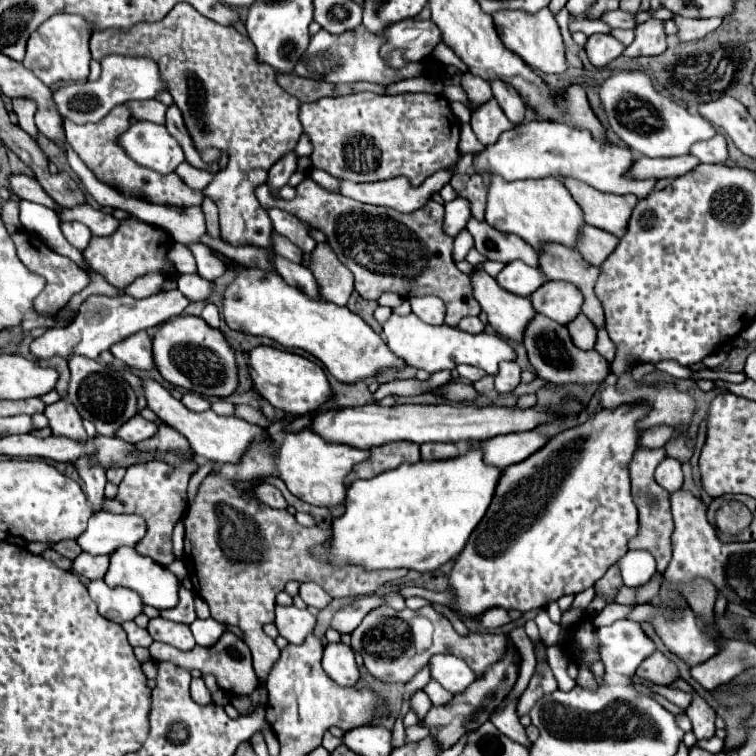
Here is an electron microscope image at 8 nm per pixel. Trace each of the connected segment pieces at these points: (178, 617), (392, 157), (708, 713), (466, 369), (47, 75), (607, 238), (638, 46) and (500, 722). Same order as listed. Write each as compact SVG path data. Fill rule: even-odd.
M181 584L179 587L179 603L177 603L177 607L167 609L167 611L161 611L161 617L191 625L197 619L195 609L193 609L193 599L195 599L195 595L191 591L187 591Z
M355 93L323 97L313 103L303 103L299 119L313 143L313 167L337 179L371 183L403 175L413 187L419 187L427 177L451 167L459 159L457 143L461 123L443 95Z
M677 677L677 681L675 683L669 683L667 687L681 689L681 691L685 691L685 693L689 693L693 697L691 705L685 711L689 715L691 723L693 723L693 733L695 733L697 739L711 737L713 731L715 731L715 711L713 711L713 707L685 679L681 679L681 677Z
M459 365L457 373L459 373L461 379L467 379L467 381L479 381L479 379L483 379L487 375L483 369L471 367L471 365Z
M53 15L45 23L39 25L37 31L31 33L27 41L27 55L23 59L23 65L35 73L45 85L55 85L59 81L85 81L89 77L89 37L91 29L85 19L79 15Z
M585 225L581 231L581 239L577 249L581 251L583 259L595 267L599 267L617 247L619 239L615 235L609 235L607 231L597 231L591 225Z
M649 19L649 21L635 27L635 41L629 47L625 47L623 55L627 55L627 57L659 55L667 49L665 37L667 35L663 31L663 21Z
M517 699L511 701L501 713L497 713L497 715L491 719L491 723L493 723L503 735L511 737L511 741L523 743L523 747L531 749L531 741L529 741L529 737L527 737L527 733L525 733L525 727L519 723L519 717L517 717L517 713L515 713L515 705L517 705Z

